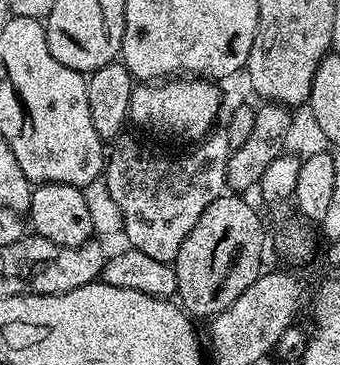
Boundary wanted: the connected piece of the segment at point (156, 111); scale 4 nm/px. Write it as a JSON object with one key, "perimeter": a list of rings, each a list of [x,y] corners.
{"perimeter":[[[179,76],[176,77],[174,80],[163,80],[160,82],[163,82],[160,84],[160,86],[155,86],[156,84],[139,84],[136,85],[134,89],[132,89],[130,121],[134,123],[134,125],[136,122],[136,124],[139,126],[152,126],[153,129],[160,130],[160,132],[163,134],[172,134],[172,136],[175,138],[195,138],[191,140],[202,140],[206,138],[208,134],[212,133],[214,126],[211,125],[214,124],[215,117],[217,117],[219,114],[219,90],[217,87],[215,87],[218,85],[216,85],[214,81],[201,78],[198,76]]]}

